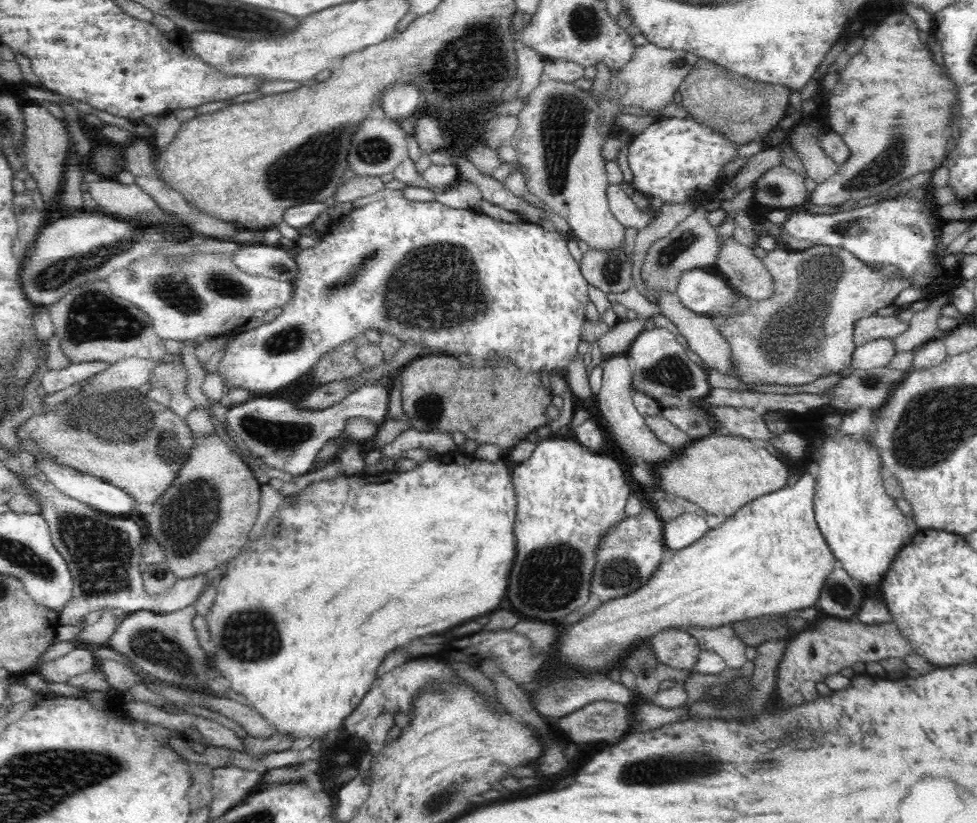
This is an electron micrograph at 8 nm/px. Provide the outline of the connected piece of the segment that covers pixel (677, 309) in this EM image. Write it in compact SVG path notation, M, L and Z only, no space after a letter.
M662 293L658 302L663 310L661 314L674 323L685 337L689 348L697 353L708 369L713 366L729 373L729 346L722 338L711 317L698 315L681 304L678 296Z

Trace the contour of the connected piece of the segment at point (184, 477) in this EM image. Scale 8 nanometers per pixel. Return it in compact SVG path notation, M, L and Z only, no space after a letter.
M214 426L212 429L201 430L200 433L191 430L191 439L193 440L192 445L188 448L188 456L184 458L184 462L180 464L178 472L176 472L176 478L170 482L168 488L165 488L164 492L160 494L152 503L141 503L137 512L150 512L150 516L146 516L146 524L148 524L148 530L152 538L156 538L161 544L163 554L165 559L172 565L172 571L176 573L178 579L184 579L189 577L197 576L198 574L205 575L212 570L215 570L216 567L224 562L228 562L230 559L233 559L240 548L244 546L250 540L250 535L256 521L258 520L258 515L260 514L260 499L261 499L261 484L258 482L258 479L254 477L253 470L249 467L248 463L242 460L242 456L236 452L234 444L226 442L218 432L216 432Z

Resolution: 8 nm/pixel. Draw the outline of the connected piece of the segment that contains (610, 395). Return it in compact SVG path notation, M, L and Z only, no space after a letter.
M620 355L611 359L605 358L601 389L596 396L599 407L598 417L604 426L612 432L612 439L622 448L632 461L646 460L650 464L661 465L676 458L681 449L675 448L660 439L654 429L650 429L646 423L645 415L636 408L632 398L634 390L633 378L630 370L631 359L628 356Z

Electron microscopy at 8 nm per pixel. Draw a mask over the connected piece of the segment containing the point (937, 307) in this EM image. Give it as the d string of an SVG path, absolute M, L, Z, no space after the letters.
M951 293L940 294L938 298L929 302L929 306L921 312L916 312L912 320L910 330L895 338L898 351L916 350L939 332L938 319L942 308L951 305Z

